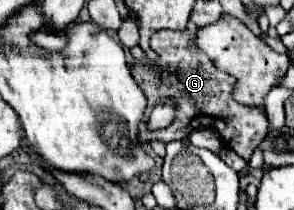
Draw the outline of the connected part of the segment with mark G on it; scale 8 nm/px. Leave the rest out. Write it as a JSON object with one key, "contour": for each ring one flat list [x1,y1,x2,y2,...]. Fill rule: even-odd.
{"contour":[[188,29,186,31,158,31,150,39,150,47,158,53,158,63,152,63,148,59,132,61,132,65,130,65,132,77,140,85,140,89,144,91,144,95,148,99,144,117,138,127,138,141,148,143,148,141,160,139,164,143,170,143,170,141,186,139,198,127,210,127,210,129,218,131,222,143,228,149,236,151,242,159,248,161,252,157,254,149,258,147,258,143,268,133,268,119,262,111,236,103,232,99,232,89,234,89,236,79,232,75,226,75,224,71,218,71,214,67,214,63,206,57,206,53,202,53,200,49,188,51,190,43,196,45,196,39,188,33],[162,97,164,99,172,97,178,101,178,117,168,129,148,131,146,117,154,109,154,103,162,101]]}

